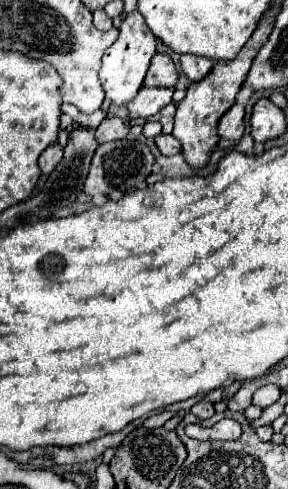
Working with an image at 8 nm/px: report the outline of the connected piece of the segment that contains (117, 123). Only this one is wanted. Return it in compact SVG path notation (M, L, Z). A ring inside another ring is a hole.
M108 117L96 129L96 139L100 143L116 141L116 139L124 139L128 135L128 131L130 131L130 127L126 125L126 121L122 121L120 117Z

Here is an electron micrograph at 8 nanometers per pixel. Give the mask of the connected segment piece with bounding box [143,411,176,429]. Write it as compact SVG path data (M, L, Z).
M163 411L162 413L151 416L147 420L145 420L143 422L143 426L146 429L156 429L162 427L166 423L166 421L168 421L175 415L176 415L175 412Z

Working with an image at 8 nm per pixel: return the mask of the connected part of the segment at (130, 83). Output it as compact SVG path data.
M132 11L122 21L120 35L118 35L116 43L112 43L112 47L106 49L104 59L102 59L104 65L100 69L100 79L102 79L102 85L104 85L104 93L114 105L128 105L128 101L132 101L132 97L136 97L138 89L142 87L144 75L148 71L148 65L150 65L150 59L154 57L154 53L156 53L154 33L148 29L142 15L138 11Z

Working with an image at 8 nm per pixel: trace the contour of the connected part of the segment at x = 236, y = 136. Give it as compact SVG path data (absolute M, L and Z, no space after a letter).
M244 101L234 103L232 109L220 119L218 135L224 139L240 141L244 135L244 113L246 113L246 103Z

